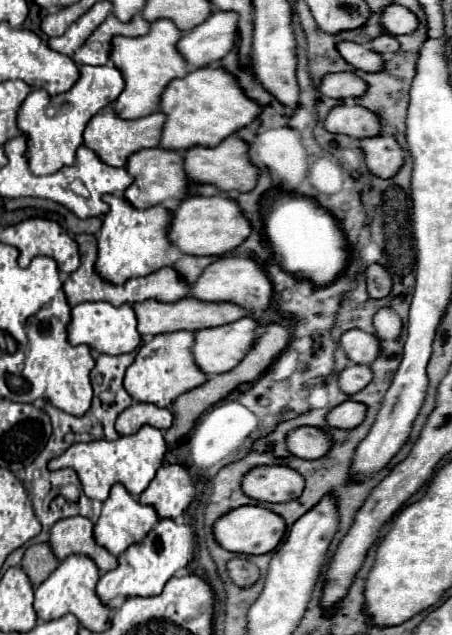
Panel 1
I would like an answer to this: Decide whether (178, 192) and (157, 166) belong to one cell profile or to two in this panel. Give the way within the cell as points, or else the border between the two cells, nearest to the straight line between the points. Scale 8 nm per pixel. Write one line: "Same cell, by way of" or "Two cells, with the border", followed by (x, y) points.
Same cell, by way of (170, 176)

